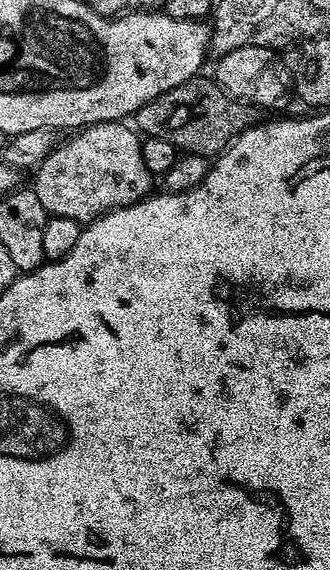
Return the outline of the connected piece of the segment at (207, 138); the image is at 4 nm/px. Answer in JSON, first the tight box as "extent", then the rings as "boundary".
{"extent":[128,77,255,159],"boundary":[[[202,77],[188,79],[131,114],[128,122],[135,135],[168,140],[179,151],[213,159],[249,126],[255,125],[255,107],[227,94],[213,77]]]}

